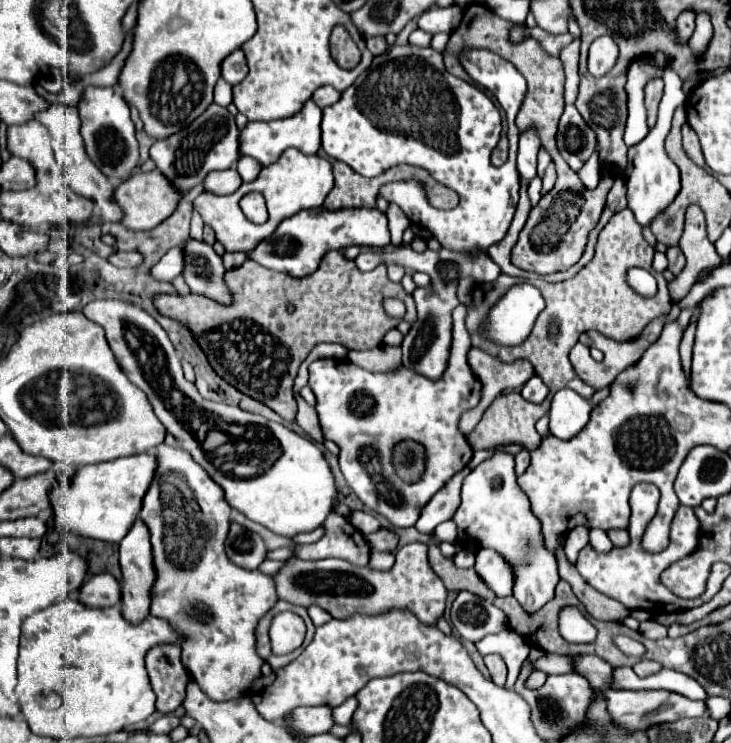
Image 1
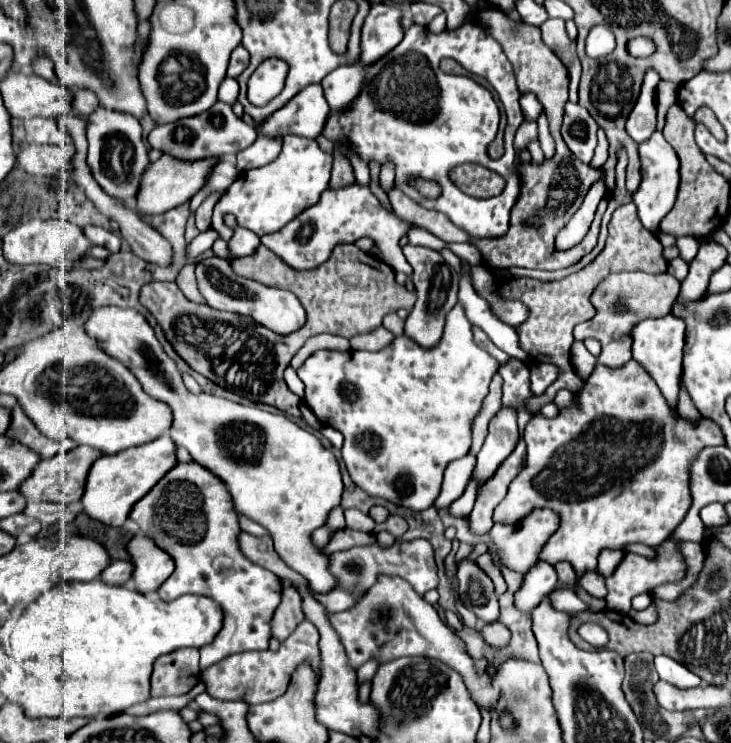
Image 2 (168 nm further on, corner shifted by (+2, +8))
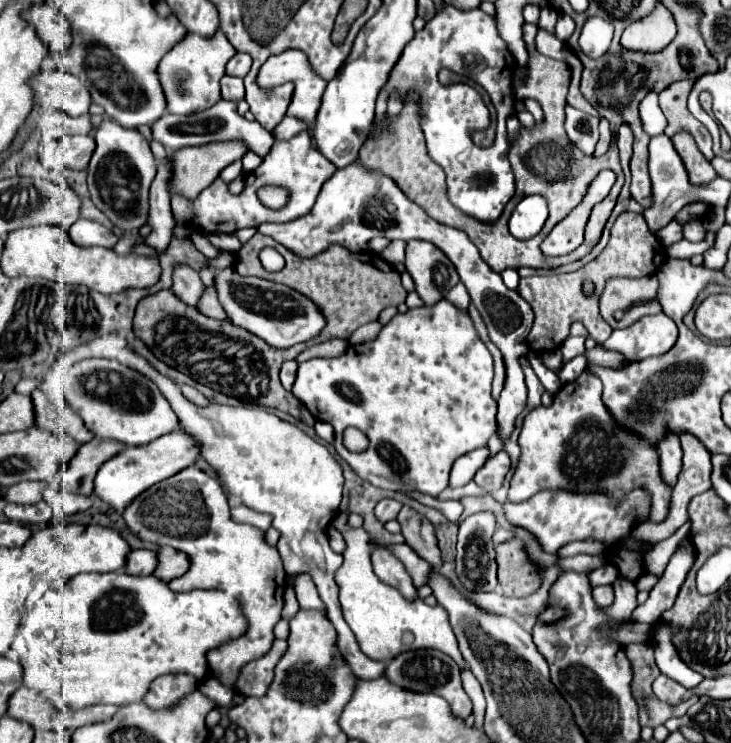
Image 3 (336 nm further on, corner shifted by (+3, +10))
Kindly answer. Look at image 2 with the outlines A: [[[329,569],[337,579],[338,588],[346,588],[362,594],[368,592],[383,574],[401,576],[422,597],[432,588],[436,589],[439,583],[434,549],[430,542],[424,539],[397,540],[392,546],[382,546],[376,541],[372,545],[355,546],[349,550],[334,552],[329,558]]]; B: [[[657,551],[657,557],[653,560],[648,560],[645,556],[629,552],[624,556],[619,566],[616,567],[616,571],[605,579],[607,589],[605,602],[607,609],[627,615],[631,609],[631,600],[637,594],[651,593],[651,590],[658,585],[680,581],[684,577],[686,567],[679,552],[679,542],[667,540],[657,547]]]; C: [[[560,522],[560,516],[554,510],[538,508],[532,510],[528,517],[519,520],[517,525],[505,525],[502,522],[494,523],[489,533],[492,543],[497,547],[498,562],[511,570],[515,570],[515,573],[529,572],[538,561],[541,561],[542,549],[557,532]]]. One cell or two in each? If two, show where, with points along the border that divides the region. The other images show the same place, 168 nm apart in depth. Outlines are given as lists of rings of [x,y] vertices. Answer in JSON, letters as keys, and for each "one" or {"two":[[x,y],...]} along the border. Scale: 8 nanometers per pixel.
{"A":"one","B":"one","C":"one"}

